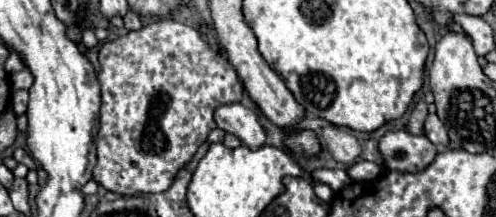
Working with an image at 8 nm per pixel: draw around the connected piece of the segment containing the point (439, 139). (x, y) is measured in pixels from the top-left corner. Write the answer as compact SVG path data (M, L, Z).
M428 115L424 129L426 129L426 137L434 145L444 145L444 147L448 145L448 133L446 133L446 127L442 125L442 121L438 119L438 115Z

